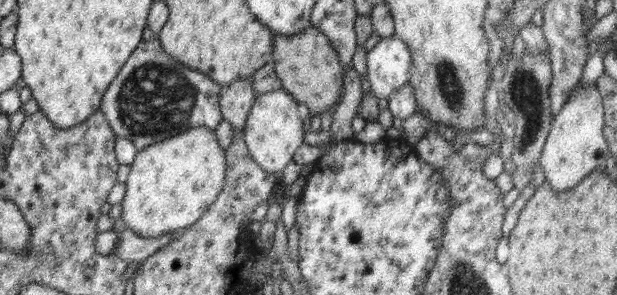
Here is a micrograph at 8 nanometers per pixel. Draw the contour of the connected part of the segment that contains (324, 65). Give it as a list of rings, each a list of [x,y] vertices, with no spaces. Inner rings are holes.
[[[310,24],[305,31],[296,33],[295,35],[285,36],[275,34],[273,38],[273,51],[274,71],[276,72],[276,77],[281,80],[283,85],[282,89],[298,101],[307,117],[323,115],[323,113],[327,113],[335,103],[338,103],[341,91],[344,88],[343,71],[345,67],[340,64],[338,53],[331,45],[329,38],[324,33],[321,33],[321,30],[313,27],[313,24]]]

